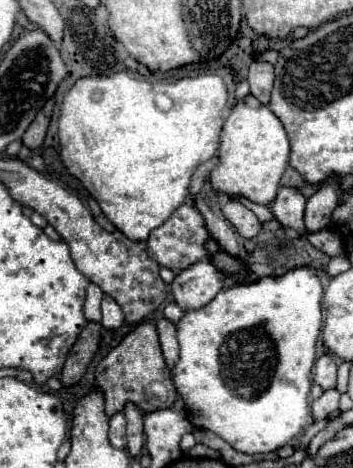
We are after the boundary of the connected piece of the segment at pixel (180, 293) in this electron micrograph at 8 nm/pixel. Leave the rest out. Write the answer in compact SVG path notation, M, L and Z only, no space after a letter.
M202 260L178 272L170 288L182 310L198 310L220 292L222 274L208 260Z

